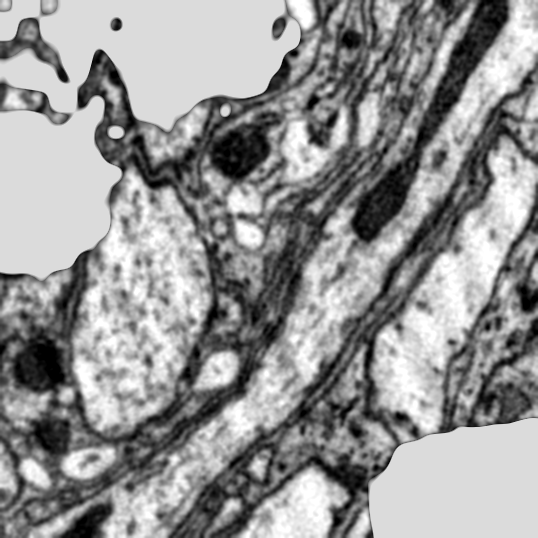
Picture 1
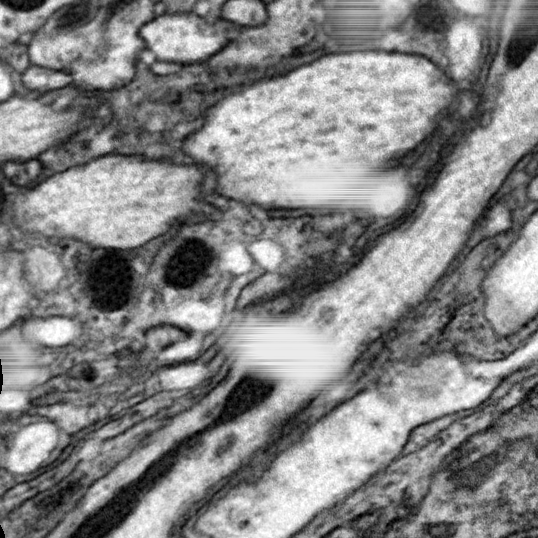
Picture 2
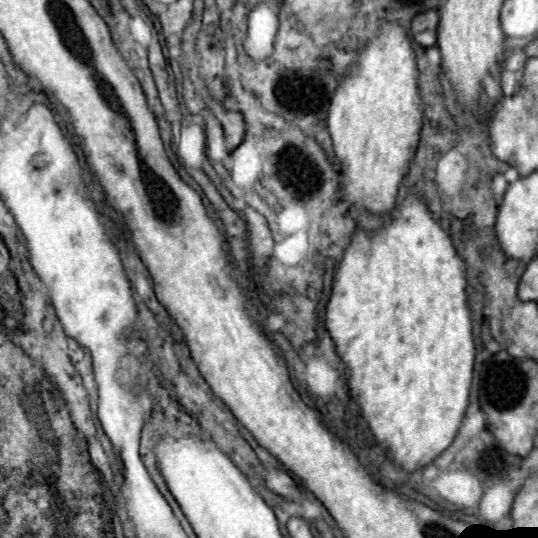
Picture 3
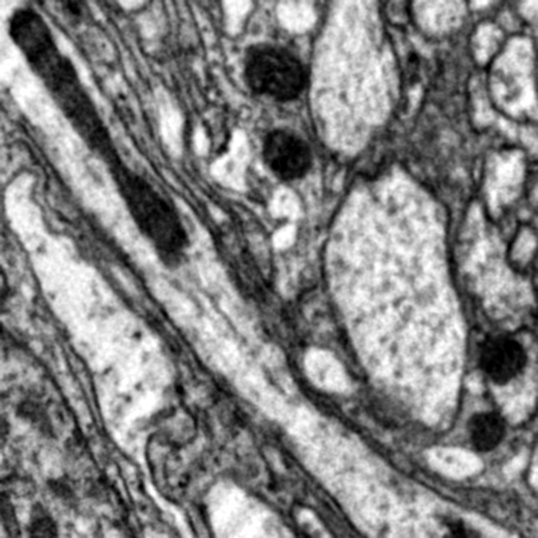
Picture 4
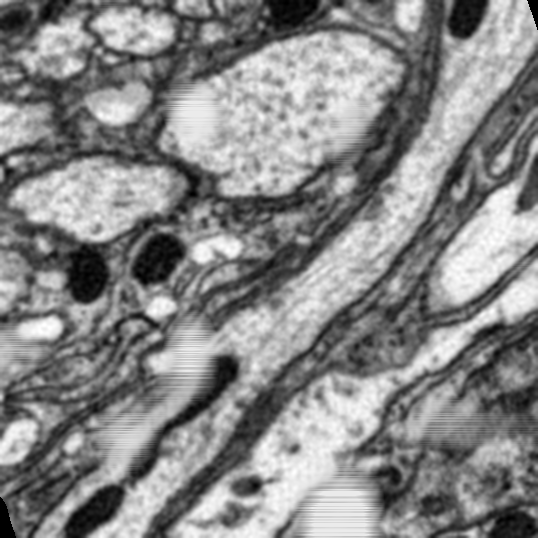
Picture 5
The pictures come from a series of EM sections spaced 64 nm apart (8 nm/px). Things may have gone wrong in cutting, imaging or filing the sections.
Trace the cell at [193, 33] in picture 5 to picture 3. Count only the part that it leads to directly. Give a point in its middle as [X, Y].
[516, 269]

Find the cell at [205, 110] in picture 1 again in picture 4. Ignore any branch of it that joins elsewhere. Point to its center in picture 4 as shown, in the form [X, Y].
[354, 81]

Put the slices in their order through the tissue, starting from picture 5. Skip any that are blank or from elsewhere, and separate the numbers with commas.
5, 3, 2, 1, 4

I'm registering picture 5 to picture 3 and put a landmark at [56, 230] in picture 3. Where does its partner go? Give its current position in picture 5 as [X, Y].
[291, 469]

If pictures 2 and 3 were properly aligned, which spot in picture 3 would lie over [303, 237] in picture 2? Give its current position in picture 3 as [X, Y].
[301, 286]

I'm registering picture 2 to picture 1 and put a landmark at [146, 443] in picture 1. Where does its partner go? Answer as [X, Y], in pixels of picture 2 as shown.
[456, 111]

